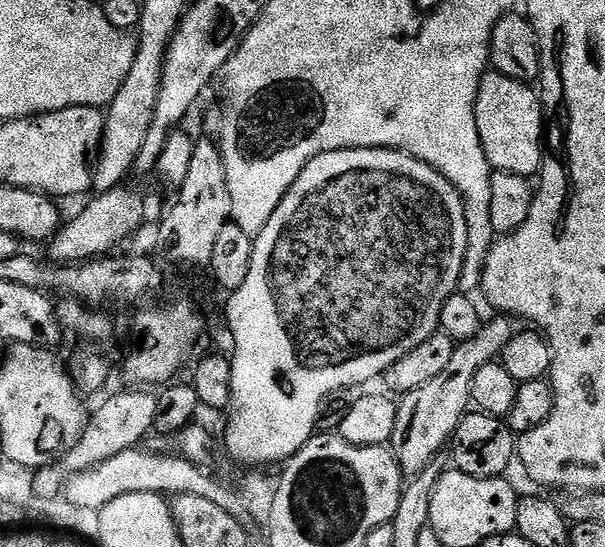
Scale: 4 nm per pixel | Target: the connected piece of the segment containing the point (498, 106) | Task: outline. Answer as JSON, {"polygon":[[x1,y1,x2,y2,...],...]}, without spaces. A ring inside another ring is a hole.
{"polygon":[[487,72,480,80,474,111,476,132,480,132,480,144,484,148,484,156,488,156,490,167,533,179,541,171,544,153,544,111,539,91,533,85,520,80,512,80,497,72]]}

